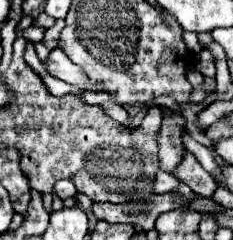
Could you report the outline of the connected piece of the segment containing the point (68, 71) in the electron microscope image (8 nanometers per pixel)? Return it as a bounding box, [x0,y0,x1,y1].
[48,47,102,89]

